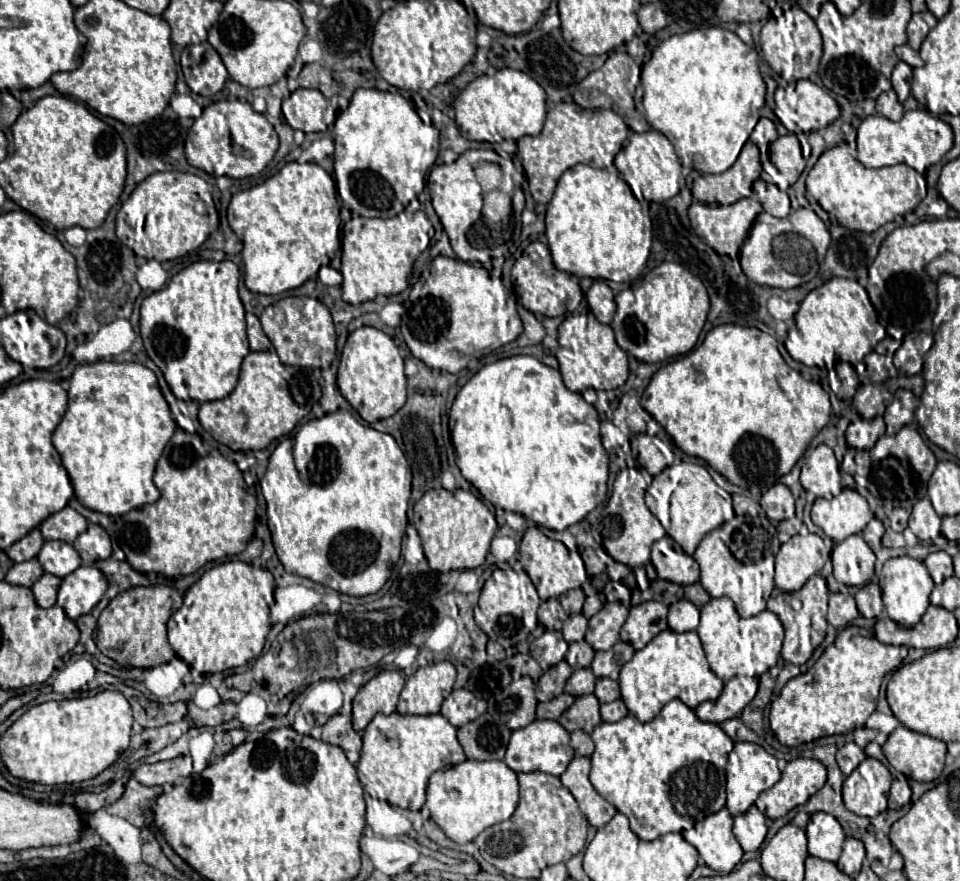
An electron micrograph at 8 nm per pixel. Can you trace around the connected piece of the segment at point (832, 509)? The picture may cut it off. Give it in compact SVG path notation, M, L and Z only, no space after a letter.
M842 489L838 497L816 499L812 505L812 521L836 543L860 533L872 517L868 501L854 489Z

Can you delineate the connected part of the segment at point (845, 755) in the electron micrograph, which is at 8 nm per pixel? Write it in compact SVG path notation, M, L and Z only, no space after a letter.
M846 743L846 745L842 745L840 749L838 749L838 753L836 753L836 761L838 761L838 765L840 765L840 769L842 769L842 773L848 777L862 761L866 759L866 755L864 755L864 751L856 745L856 743Z

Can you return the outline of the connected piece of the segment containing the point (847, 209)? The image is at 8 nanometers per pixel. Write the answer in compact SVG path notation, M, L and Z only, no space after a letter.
M840 143L832 149L826 149L810 169L806 177L806 198L810 193L813 200L820 203L813 204L812 209L823 222L829 221L830 213L846 229L872 233L884 223L894 221L894 217L914 211L916 205L927 196L929 184L936 187L944 163L941 161L924 173L918 173L908 165L868 169L858 161L856 151L848 143Z

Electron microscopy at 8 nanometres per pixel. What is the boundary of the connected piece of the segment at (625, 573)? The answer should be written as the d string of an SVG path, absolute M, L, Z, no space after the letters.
M614 562L612 565L607 567L607 575L613 581L622 581L624 585L628 585L630 589L634 589L636 587L636 579L634 579L634 573L632 573L632 569L630 567Z

